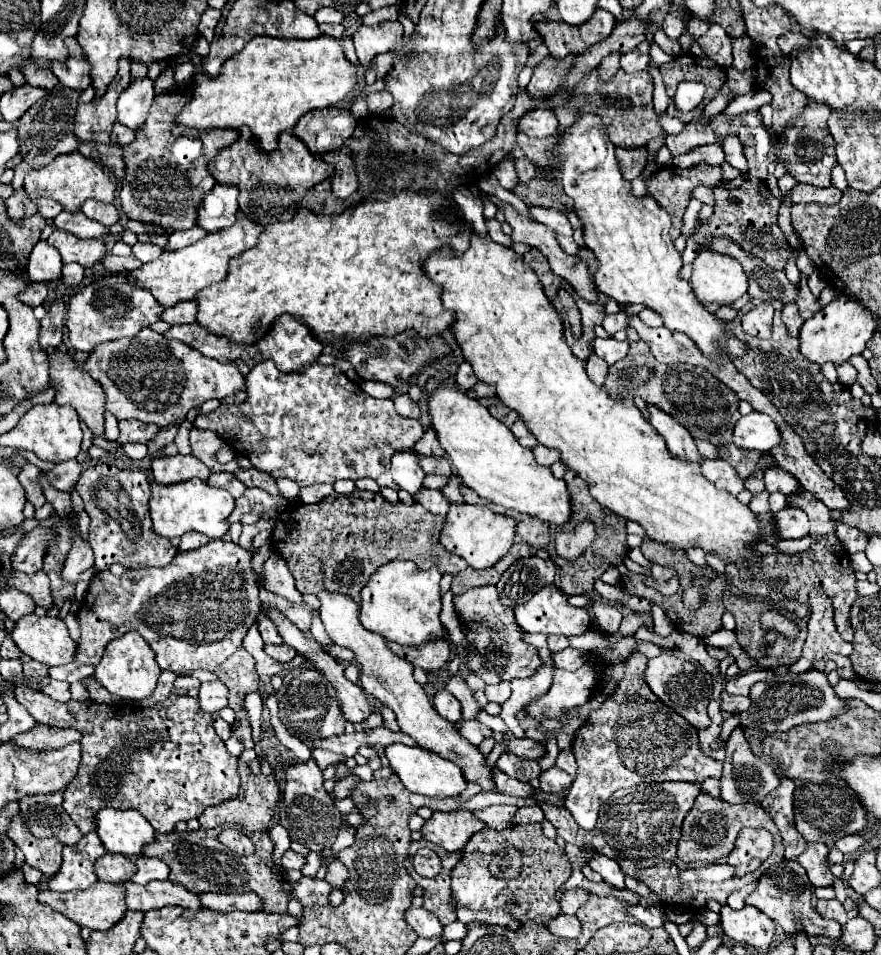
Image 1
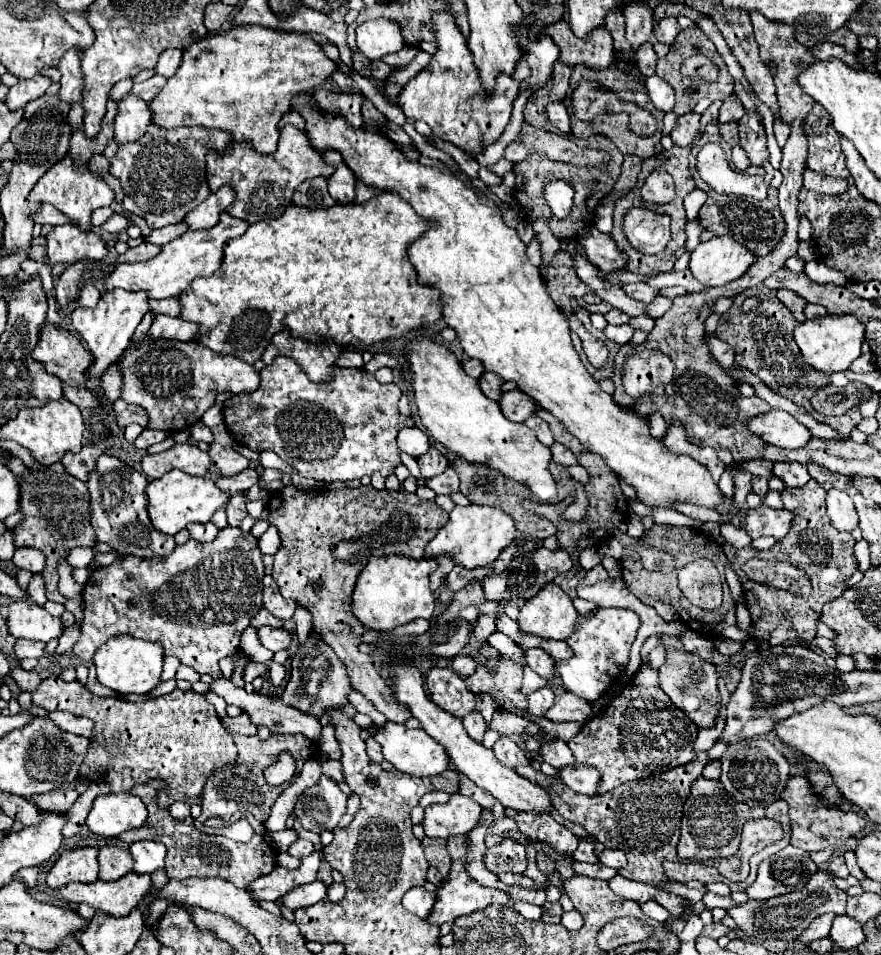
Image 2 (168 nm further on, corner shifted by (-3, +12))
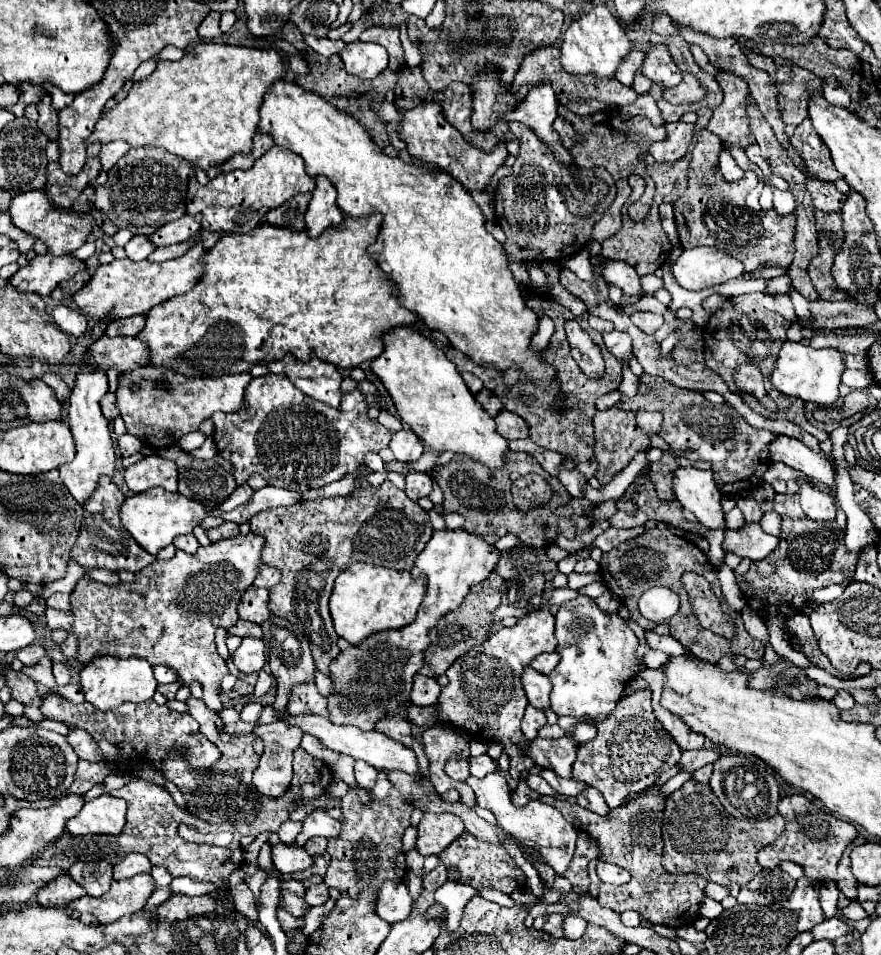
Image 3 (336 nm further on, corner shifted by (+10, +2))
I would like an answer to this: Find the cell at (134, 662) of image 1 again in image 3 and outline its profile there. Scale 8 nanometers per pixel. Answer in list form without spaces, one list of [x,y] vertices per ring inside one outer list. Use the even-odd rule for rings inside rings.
[[[96,657],[84,669],[80,675],[80,687],[84,691],[84,699],[92,703],[100,711],[110,711],[122,703],[142,703],[154,697],[158,681],[154,679],[152,665],[146,663],[146,659],[116,659],[116,657]]]

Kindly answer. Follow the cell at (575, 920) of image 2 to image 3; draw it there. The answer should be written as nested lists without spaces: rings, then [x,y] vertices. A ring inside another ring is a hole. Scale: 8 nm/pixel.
[[[568,915],[566,919],[564,919],[564,933],[566,933],[566,937],[568,939],[580,939],[582,935],[584,935],[584,931],[586,931],[586,921],[582,919],[582,917],[578,917],[578,915]]]

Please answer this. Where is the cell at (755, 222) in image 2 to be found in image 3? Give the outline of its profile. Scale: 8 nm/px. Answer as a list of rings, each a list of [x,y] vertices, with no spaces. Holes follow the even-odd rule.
[[[702,129],[698,143],[692,149],[688,191],[678,197],[674,205],[674,221],[678,229],[678,237],[684,249],[710,245],[724,249],[744,263],[744,271],[754,271],[760,265],[782,267],[788,269],[795,254],[795,218],[794,215],[778,215],[776,211],[760,211],[752,213],[746,207],[746,193],[758,185],[758,177],[754,171],[746,171],[740,181],[728,183],[718,171],[712,171],[718,161],[718,153],[722,151],[722,141]],[[712,189],[714,193],[706,193]]]

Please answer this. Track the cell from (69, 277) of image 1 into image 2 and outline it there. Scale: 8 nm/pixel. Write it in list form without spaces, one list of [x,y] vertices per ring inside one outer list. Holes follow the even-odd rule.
[[[85,281],[83,287],[81,287],[81,295],[79,295],[79,303],[83,307],[95,307],[99,301],[99,289],[91,283],[91,281]]]

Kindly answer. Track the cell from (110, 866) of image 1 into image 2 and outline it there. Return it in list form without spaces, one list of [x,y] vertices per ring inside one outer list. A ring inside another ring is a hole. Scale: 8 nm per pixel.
[[[103,845],[99,851],[99,877],[115,881],[133,869],[133,857],[129,849],[119,845]]]

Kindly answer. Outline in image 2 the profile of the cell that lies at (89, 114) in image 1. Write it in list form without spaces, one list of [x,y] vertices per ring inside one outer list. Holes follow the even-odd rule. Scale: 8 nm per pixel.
[[[107,101],[107,113],[101,121],[101,131],[95,137],[87,137],[83,133],[83,129],[73,131],[69,155],[73,155],[75,163],[87,163],[91,159],[91,155],[103,153],[107,141],[113,137],[113,117],[115,117],[115,113],[117,113],[115,101]]]

